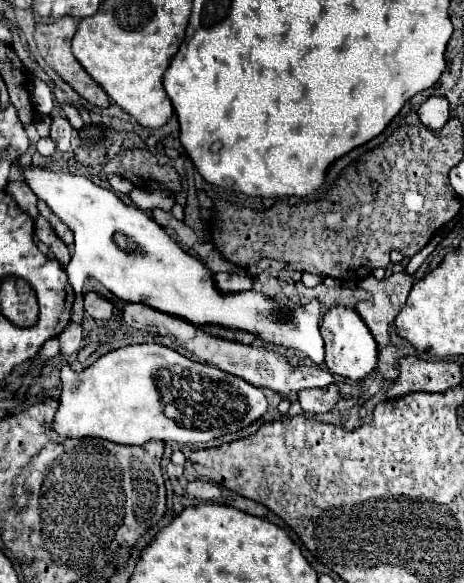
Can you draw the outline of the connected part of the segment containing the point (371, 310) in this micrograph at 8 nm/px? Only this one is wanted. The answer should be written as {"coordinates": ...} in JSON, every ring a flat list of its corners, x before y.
{"coordinates":[[398,272,386,280,377,280,370,275,358,283,366,291,372,291,372,300,356,304,358,316,370,328,372,336,380,346,388,344,388,328,392,326,396,314,406,304,410,288,414,284,414,274]]}

